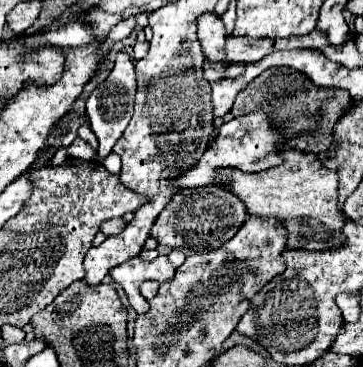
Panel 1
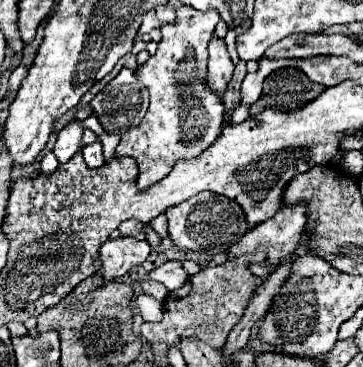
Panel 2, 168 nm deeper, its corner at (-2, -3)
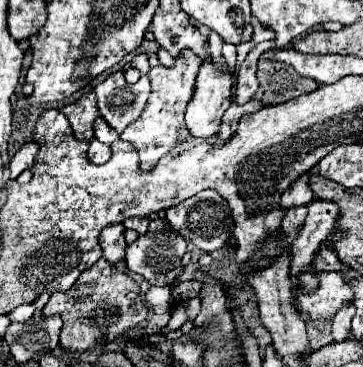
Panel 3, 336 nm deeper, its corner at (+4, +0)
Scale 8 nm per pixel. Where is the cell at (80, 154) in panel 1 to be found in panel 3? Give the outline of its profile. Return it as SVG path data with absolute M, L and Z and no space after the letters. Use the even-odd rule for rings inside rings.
M91 139L91 141L89 141L87 159L89 159L91 163L101 165L101 163L105 163L109 157L111 157L111 149L109 149L109 145L105 145L105 143L97 141L97 139Z

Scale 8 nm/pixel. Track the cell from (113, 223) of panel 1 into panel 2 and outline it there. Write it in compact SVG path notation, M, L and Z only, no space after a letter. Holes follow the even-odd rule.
M127 220L119 226L119 230L123 232L123 236L133 236L137 240L145 240L145 224L139 220Z

